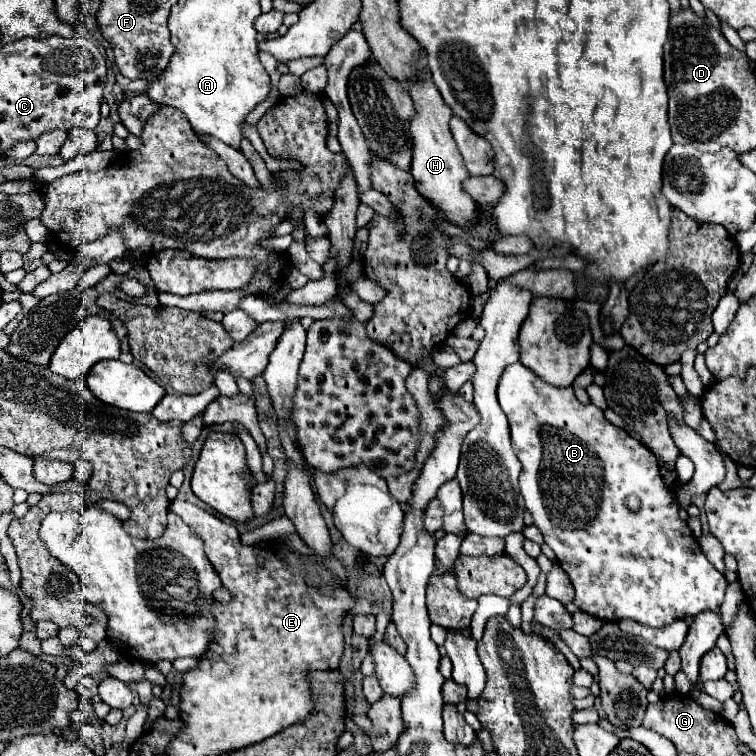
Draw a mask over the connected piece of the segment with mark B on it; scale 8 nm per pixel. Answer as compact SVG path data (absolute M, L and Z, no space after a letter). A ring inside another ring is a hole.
M515 362L515 364L509 364L501 378L499 378L499 386L497 386L497 398L499 398L499 404L501 404L501 410L507 414L509 418L509 426L511 426L511 446L517 454L517 458L521 460L523 464L523 470L521 470L521 476L519 476L519 486L521 486L521 494L525 498L525 506L527 510L531 512L533 516L533 522L535 526L543 532L545 536L545 542L551 546L551 550L555 552L557 560L559 560L559 566L567 572L567 576L571 578L573 582L573 588L575 588L575 606L587 614L593 614L601 620L607 620L607 622L617 622L621 618L631 618L631 620L637 620L645 626L653 626L653 628L659 628L659 626L665 626L665 624L671 624L675 620L681 620L689 614L699 614L699 612L705 612L705 610L717 610L721 604L723 604L723 596L725 596L725 588L727 588L727 580L725 576L715 570L709 560L705 558L705 554L701 552L701 546L699 542L695 542L695 538L691 536L687 524L679 518L679 508L677 508L677 502L673 498L673 494L665 488L663 480L661 480L661 474L659 474L659 464L657 464L657 458L639 442L635 440L633 436L629 436L625 430L613 426L605 416L603 416L603 410L599 410L597 406L593 404L581 404L577 398L575 398L575 392L573 388L553 388L545 382L539 380L537 374L529 372L529 368L525 368L521 362ZM627 496L637 496L641 506L637 512L629 510L627 508Z

